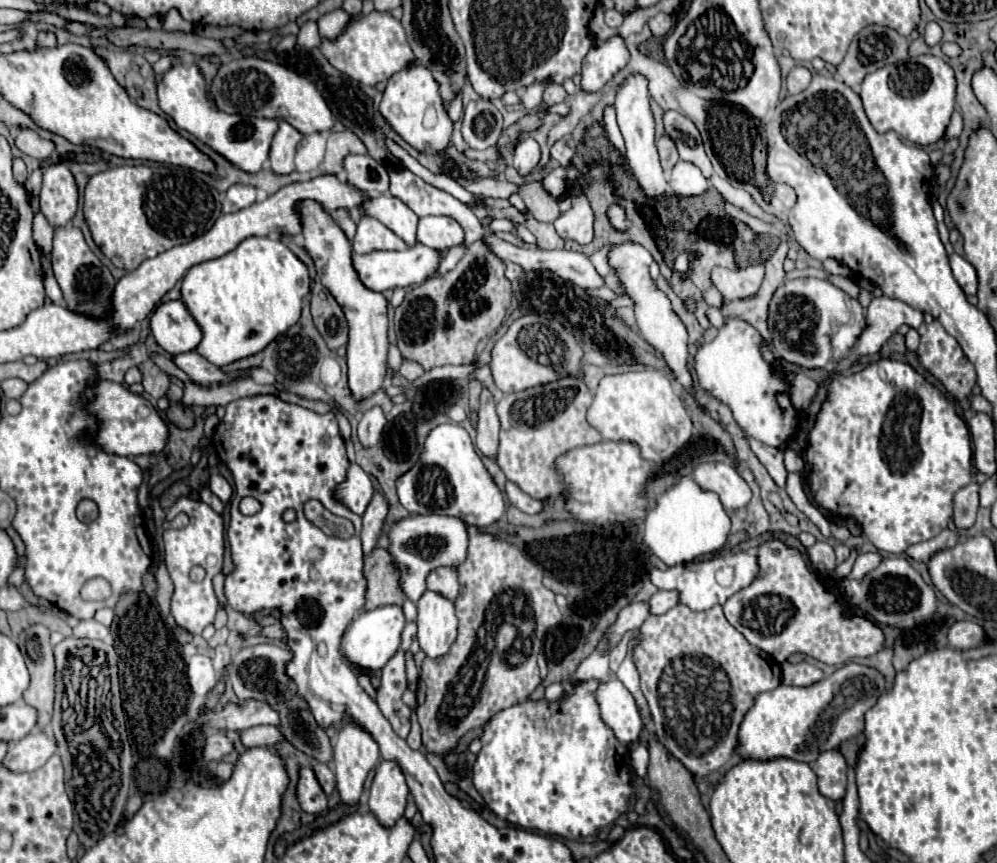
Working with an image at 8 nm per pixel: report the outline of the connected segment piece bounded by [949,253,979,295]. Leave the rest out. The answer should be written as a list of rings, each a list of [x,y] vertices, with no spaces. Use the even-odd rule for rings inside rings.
[[[953,253],[949,259],[951,259],[953,275],[955,275],[957,283],[961,285],[961,289],[963,289],[967,295],[975,295],[975,293],[977,293],[977,283],[979,283],[975,267],[973,267],[967,259],[963,259],[961,255],[957,255],[957,253]]]

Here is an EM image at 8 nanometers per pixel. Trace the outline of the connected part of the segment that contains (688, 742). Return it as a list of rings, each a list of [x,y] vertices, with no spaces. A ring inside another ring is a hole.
[[[677,605],[663,615],[649,615],[649,619],[645,619],[645,623],[639,629],[633,647],[633,663],[641,675],[641,691],[647,699],[651,717],[655,721],[659,733],[657,737],[691,773],[699,775],[701,793],[709,791],[707,777],[731,761],[733,751],[737,747],[739,723],[745,717],[747,709],[753,705],[755,695],[763,691],[771,691],[773,687],[781,685],[779,665],[773,663],[773,659],[765,657],[759,649],[749,645],[747,639],[727,623],[721,605],[711,607],[707,611],[691,611],[685,605]],[[667,667],[671,667],[669,679],[677,679],[677,681],[671,685],[667,683],[667,687],[671,689],[667,689],[665,695],[659,697],[659,681]]]

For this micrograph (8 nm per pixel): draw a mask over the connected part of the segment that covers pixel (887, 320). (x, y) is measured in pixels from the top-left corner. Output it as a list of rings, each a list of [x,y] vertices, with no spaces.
[[[885,295],[875,297],[865,311],[865,331],[853,351],[859,351],[859,355],[875,355],[879,353],[879,345],[883,345],[901,325],[917,329],[921,323],[923,313],[907,303]]]

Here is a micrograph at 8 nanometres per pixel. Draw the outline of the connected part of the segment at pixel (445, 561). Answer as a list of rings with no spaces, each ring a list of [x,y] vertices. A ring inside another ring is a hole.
[[[411,515],[407,519],[397,521],[389,531],[389,551],[401,571],[401,587],[405,595],[417,603],[421,595],[427,591],[425,579],[429,571],[437,567],[453,567],[457,569],[465,561],[465,551],[469,545],[467,525],[449,515]]]

